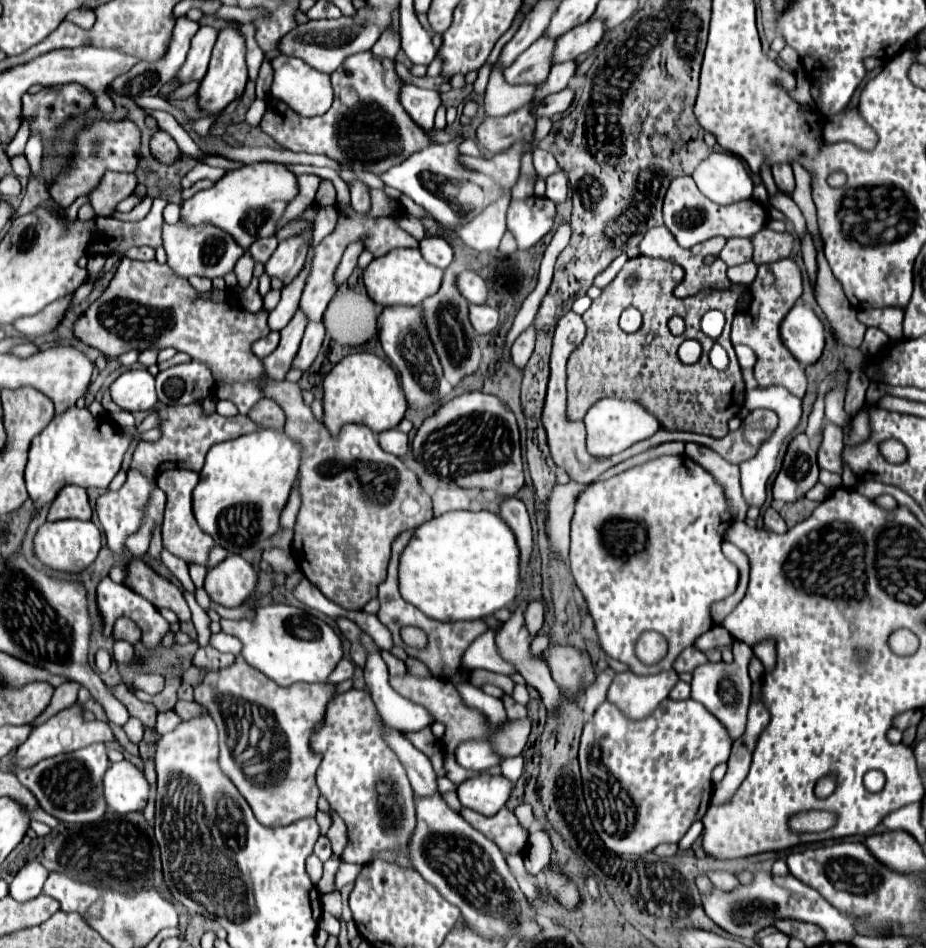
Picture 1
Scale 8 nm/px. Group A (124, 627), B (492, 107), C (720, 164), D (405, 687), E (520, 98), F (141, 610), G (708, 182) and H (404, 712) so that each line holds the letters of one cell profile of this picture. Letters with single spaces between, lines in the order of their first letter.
A
B E
C G
D
F
H

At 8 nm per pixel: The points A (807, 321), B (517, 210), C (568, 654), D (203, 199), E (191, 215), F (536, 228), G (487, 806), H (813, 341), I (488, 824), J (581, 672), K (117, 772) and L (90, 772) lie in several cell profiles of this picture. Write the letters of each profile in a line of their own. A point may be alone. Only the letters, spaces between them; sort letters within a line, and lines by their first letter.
A H
B F
C J
D E
G
I
K
L

